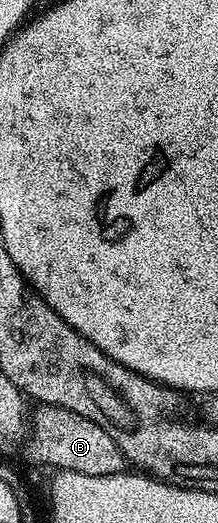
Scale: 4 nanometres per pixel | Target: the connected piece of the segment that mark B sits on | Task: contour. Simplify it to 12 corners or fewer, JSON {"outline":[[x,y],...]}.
{"outline":[[59,406],[31,412],[35,463],[88,476],[126,471],[115,438]]}

